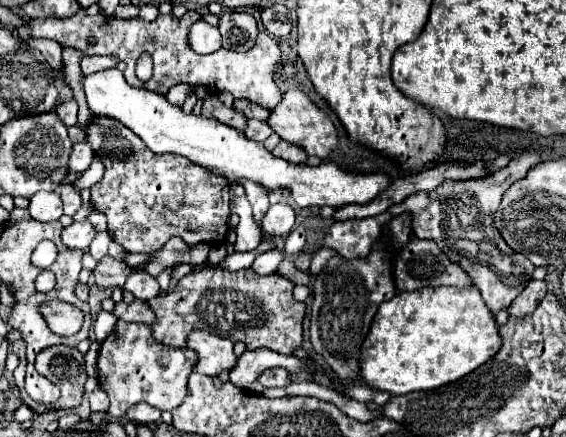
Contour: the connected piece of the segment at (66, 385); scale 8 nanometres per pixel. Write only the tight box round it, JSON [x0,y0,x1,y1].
[36,345,88,409]

